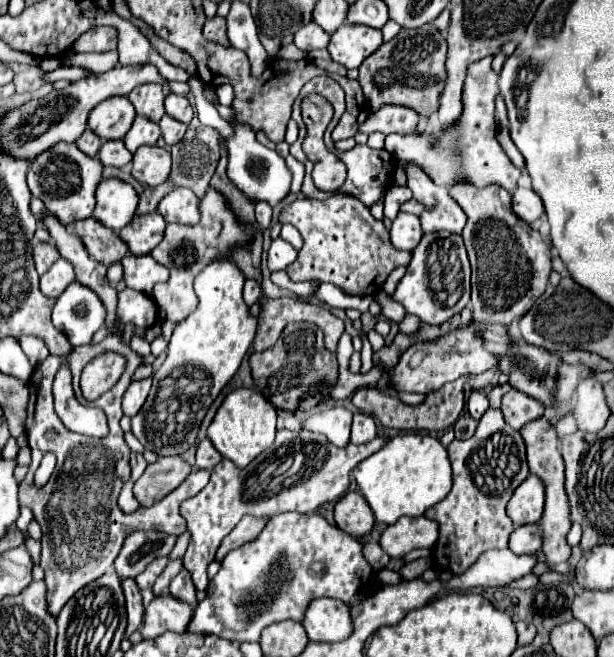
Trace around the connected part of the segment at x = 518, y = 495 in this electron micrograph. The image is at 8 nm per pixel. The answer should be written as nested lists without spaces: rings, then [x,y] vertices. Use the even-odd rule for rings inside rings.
[[[528,476],[512,494],[508,502],[508,516],[516,526],[536,524],[542,518],[542,508],[546,502],[546,488],[538,476]]]

